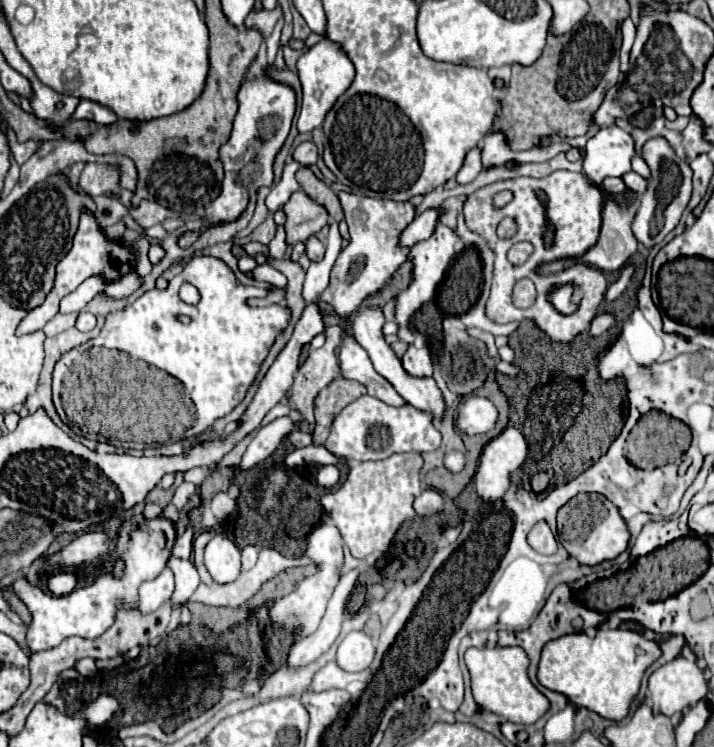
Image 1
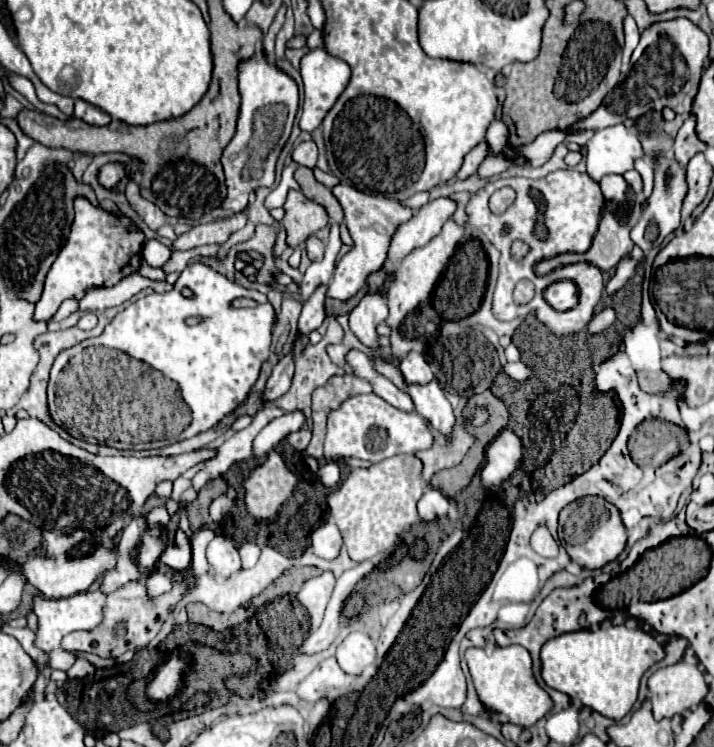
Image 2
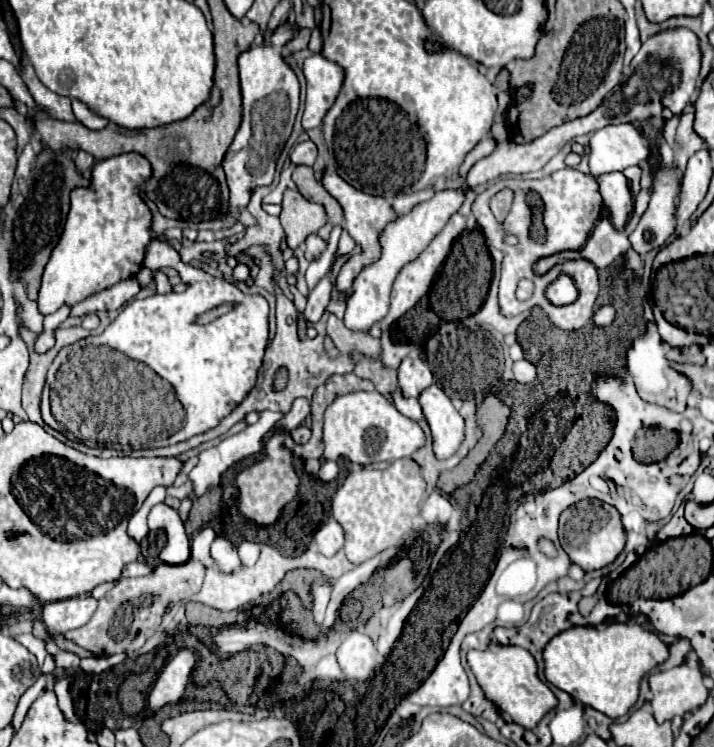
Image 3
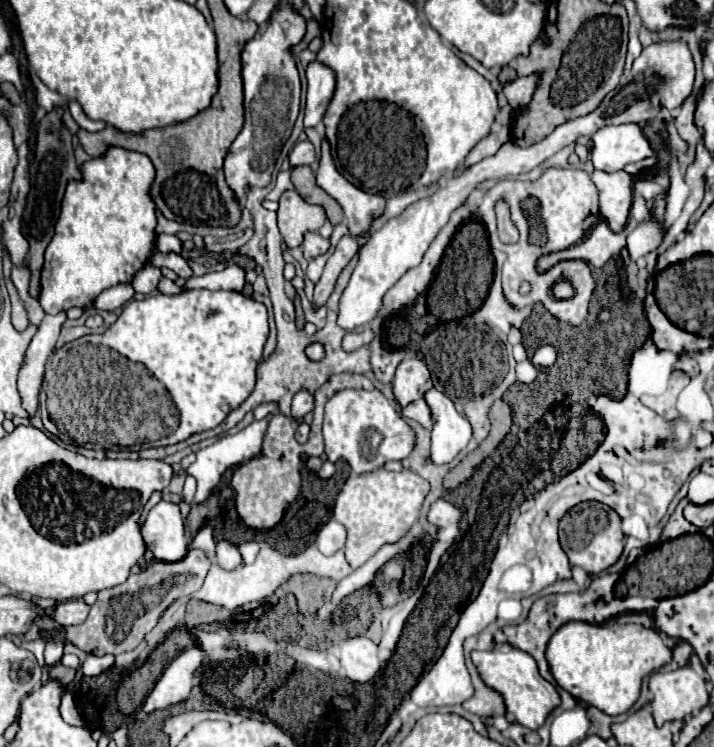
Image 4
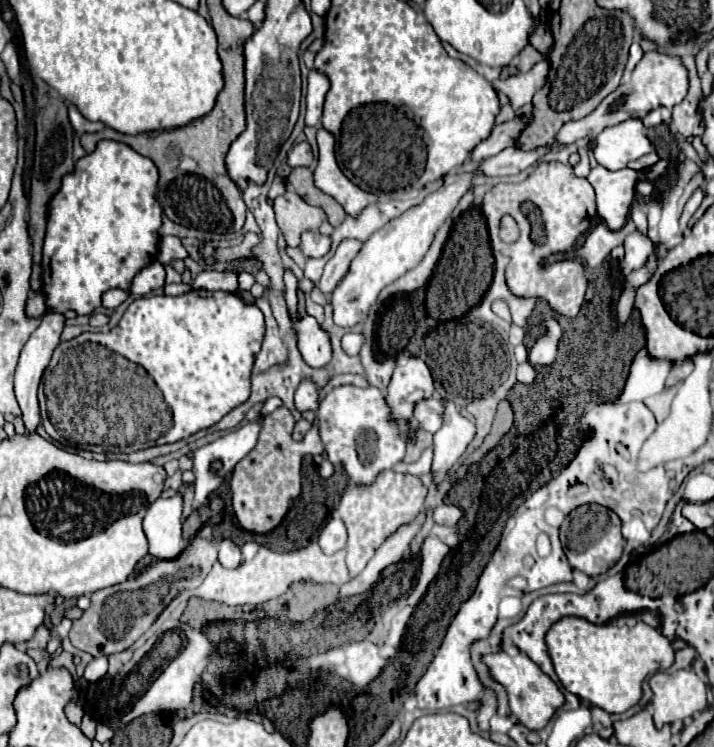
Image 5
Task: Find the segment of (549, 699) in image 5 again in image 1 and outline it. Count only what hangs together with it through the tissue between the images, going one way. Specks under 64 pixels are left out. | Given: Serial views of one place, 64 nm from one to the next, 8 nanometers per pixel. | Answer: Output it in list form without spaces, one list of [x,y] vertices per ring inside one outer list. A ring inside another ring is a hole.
[[[518,646],[493,648],[468,648],[466,650],[466,666],[470,670],[472,696],[476,704],[488,712],[494,712],[508,722],[516,724],[534,724],[548,710],[548,700],[532,686],[528,678],[528,656]]]

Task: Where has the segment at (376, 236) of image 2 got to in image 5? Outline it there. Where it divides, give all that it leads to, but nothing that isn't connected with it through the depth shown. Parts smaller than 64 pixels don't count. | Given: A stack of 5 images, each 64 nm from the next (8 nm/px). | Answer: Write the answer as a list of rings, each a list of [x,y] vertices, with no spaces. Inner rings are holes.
[[[324,128],[318,130],[318,166],[314,170],[316,186],[332,196],[350,216],[358,216],[368,204],[376,204],[378,196],[354,186],[338,168],[334,156],[334,136]]]

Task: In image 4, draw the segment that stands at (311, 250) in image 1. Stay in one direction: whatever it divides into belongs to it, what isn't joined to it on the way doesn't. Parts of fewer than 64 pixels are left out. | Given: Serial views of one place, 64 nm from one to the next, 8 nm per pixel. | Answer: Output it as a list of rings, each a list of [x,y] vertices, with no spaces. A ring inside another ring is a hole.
[[[308,232],[304,236],[302,250],[304,250],[304,258],[306,260],[312,260],[312,258],[324,254],[328,248],[330,248],[330,242],[326,238],[322,238],[318,232]]]

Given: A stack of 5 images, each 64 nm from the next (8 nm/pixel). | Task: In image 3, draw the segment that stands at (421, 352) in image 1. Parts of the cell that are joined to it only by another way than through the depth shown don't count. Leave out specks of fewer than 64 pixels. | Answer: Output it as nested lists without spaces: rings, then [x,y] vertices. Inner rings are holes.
[[[404,358],[398,368],[398,384],[404,396],[416,398],[432,384],[432,372],[420,358]]]

